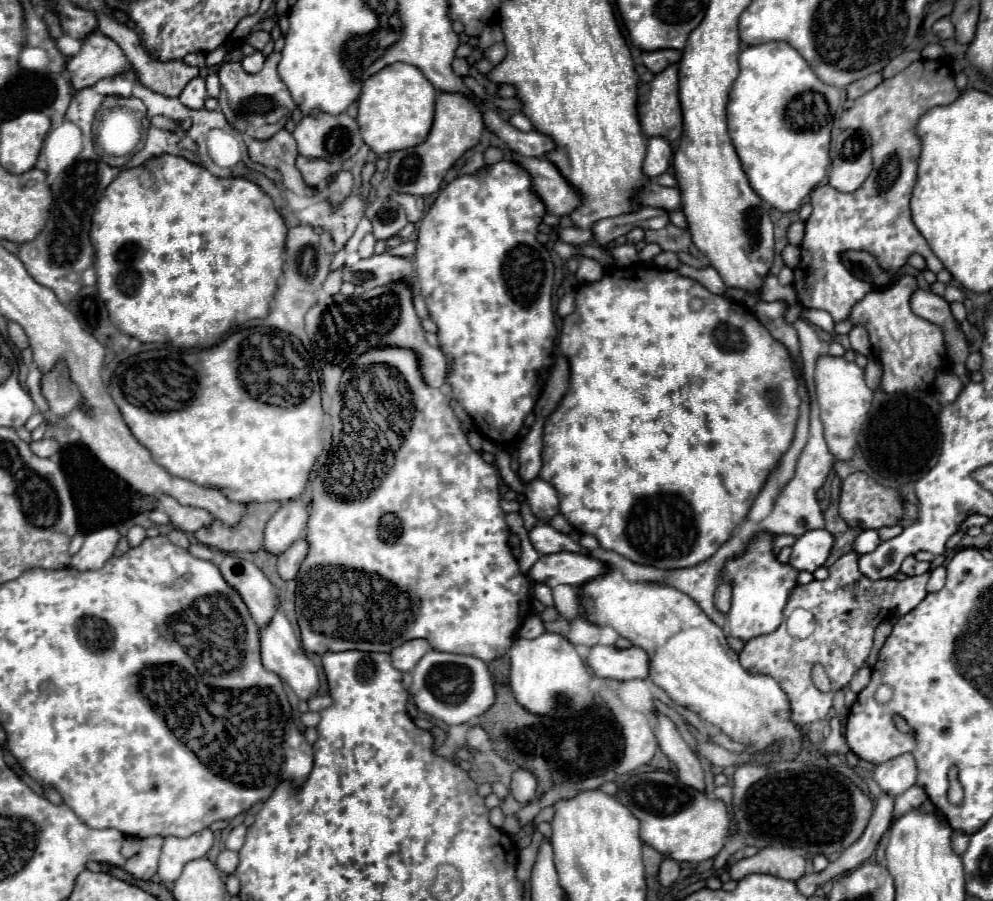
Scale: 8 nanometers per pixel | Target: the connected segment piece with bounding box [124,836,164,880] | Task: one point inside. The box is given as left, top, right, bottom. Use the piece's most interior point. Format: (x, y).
(143, 865)

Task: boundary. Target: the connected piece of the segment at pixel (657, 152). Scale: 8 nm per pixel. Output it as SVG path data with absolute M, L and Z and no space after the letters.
M662 136L650 138L644 160L644 174L648 178L656 178L664 174L670 164L672 164L672 144L668 140L662 140Z

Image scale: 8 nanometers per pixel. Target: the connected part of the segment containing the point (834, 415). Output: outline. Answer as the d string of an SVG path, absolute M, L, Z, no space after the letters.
M824 354L818 358L814 382L816 382L816 398L820 404L820 418L824 424L828 450L836 462L852 460L858 448L858 436L862 424L866 422L874 396L874 392L864 382L864 370L854 362L846 362L844 358L832 358Z

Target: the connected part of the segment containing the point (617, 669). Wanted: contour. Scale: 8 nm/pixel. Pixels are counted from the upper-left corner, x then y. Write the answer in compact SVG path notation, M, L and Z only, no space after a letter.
M592 646L584 660L588 670L600 678L634 680L648 678L648 656L642 648L618 650L614 646Z

